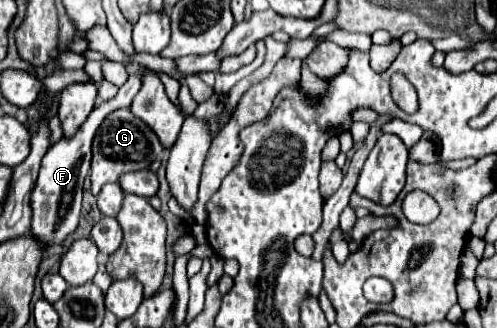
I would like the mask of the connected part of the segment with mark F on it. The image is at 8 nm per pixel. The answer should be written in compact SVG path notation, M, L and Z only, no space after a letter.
M129 74L129 80L119 88L119 92L117 92L117 96L113 100L101 102L99 106L93 108L93 112L85 120L85 124L81 124L81 128L77 130L77 136L73 136L73 140L61 138L43 156L39 178L37 178L37 184L35 184L33 192L31 192L33 218L31 218L31 232L29 232L43 248L51 248L55 244L61 244L77 228L79 214L81 214L83 182L85 182L85 176L89 174L93 136L95 136L101 120L105 120L107 114L111 114L117 108L131 106L135 94L141 90L141 84L143 84L141 74Z

